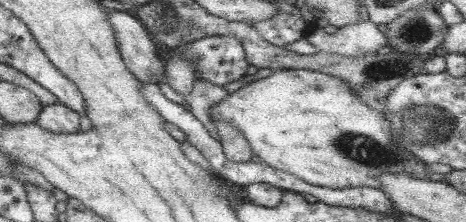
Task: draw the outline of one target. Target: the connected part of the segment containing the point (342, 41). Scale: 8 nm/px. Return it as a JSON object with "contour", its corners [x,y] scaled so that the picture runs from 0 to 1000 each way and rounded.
{"contour":[[[794,86],[740,108],[715,153],[678,122],[650,176],[687,230],[755,261],[798,248],[830,198],[828,158]]]}

